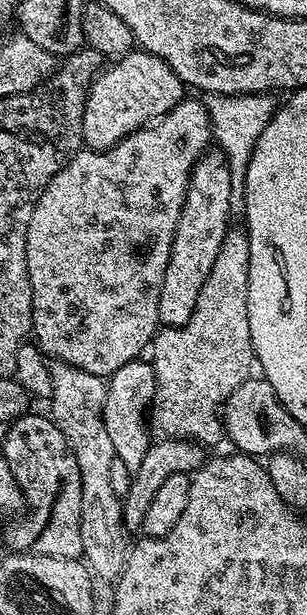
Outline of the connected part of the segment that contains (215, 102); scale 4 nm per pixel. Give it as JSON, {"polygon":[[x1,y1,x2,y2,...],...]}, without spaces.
{"polygon":[[209,95,204,100,209,110,209,122,213,125,213,139,216,146,225,154,225,163,231,173,231,201,229,210,241,213,245,210,245,186,247,185,247,167,251,165,251,155,255,145,267,129,275,110,274,96,264,95]]}

